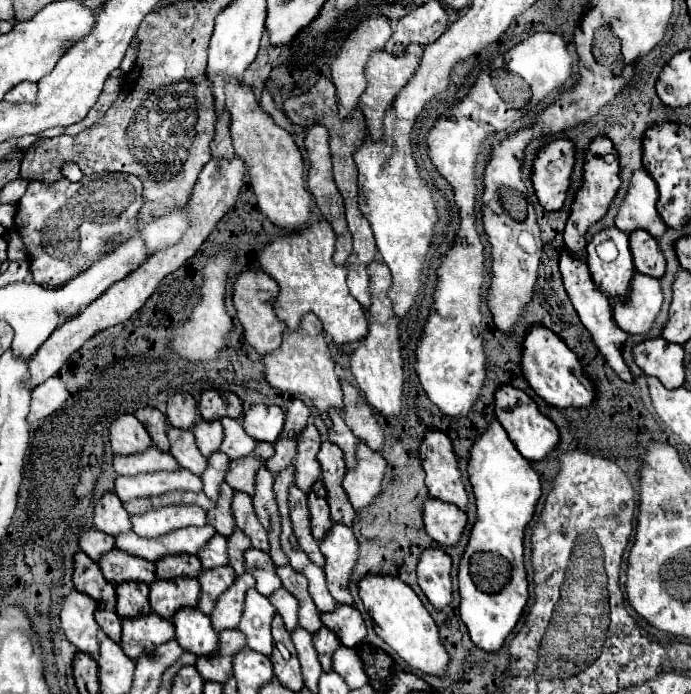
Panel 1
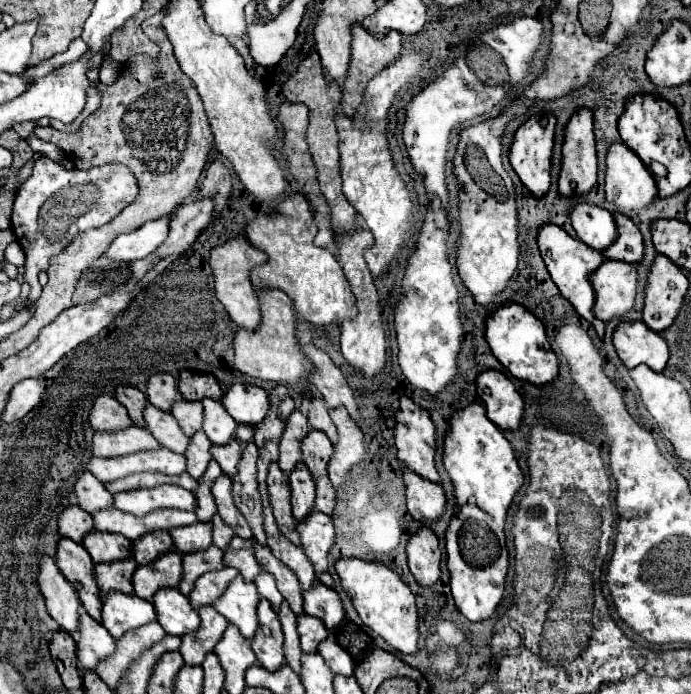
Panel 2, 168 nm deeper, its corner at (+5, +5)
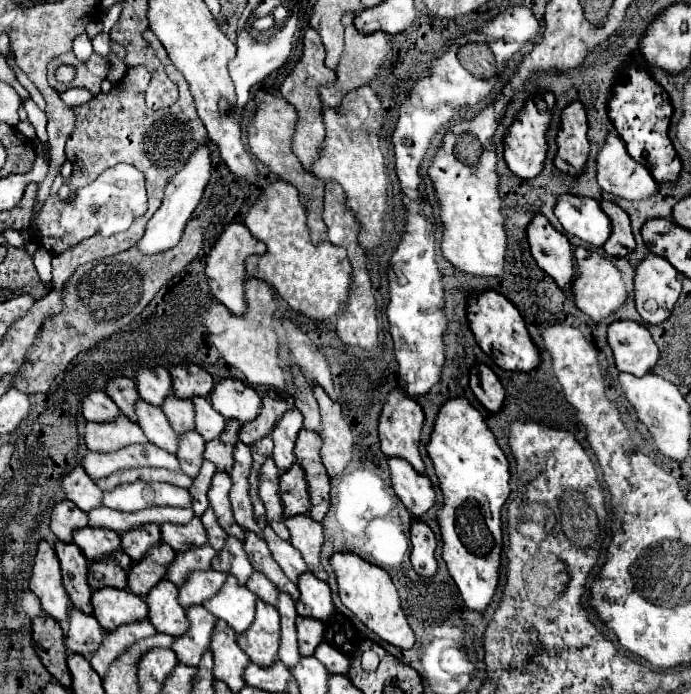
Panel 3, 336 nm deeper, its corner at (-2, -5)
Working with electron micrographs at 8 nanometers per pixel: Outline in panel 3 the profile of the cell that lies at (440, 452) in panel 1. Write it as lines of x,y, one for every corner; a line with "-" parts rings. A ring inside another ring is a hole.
394,389
384,407
382,407
382,415
380,415
380,423
378,423
378,435
380,435
380,443
382,443
382,451
388,457
400,457
406,459
418,473
426,473
426,465
422,461
422,453
418,449
420,437
422,437
422,427
424,427
424,411
422,407
410,399
402,389

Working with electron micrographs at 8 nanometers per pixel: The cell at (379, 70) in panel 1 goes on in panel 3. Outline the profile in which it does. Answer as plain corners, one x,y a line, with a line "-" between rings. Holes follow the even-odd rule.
344,15
342,17
342,23
346,27
346,55
342,57
342,63
338,65
338,81
330,87
324,87
320,89
320,95
322,95
322,101
326,107
340,107
343,98
349,91
354,91
366,83
370,83
376,75
378,75
378,69
384,65
386,57
390,55
392,51
392,41
386,33
382,31
376,31
374,35
362,35
356,31
354,27
354,17
352,15

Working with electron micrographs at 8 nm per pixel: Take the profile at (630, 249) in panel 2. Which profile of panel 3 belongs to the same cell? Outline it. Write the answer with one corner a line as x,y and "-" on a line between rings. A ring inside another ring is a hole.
602,201
600,205
602,205
604,213
610,217
610,223
612,223
612,235
606,241
604,251
612,257
630,255
636,249
636,241
634,241
634,235
632,235
632,229
630,229
628,215
618,205
614,205
610,201

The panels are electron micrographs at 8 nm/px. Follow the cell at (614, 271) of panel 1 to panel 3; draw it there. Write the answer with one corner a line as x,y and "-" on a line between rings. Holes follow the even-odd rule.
562,195
554,207
554,213
566,233
580,237
594,247
604,247
610,239
610,219
596,199

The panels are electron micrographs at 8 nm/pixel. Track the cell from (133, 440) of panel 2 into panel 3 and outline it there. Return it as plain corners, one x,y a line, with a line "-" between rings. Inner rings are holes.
120,415
114,423
86,423
84,441
86,447
94,453
114,453
134,443
148,443
140,427
136,423
130,423
130,419
126,419
124,415

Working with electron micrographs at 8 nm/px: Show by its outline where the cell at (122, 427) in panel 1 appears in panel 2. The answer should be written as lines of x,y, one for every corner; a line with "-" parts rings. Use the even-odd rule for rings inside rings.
99,395
89,411
89,423
97,431
119,431
131,425
127,409
113,395

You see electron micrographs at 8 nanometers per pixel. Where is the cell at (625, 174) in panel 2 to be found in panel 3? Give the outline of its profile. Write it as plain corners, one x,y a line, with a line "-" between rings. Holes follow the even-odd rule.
610,133
610,139
606,139
596,161
598,185
616,197
626,201
644,201
658,189
650,171
628,155
624,141
616,133

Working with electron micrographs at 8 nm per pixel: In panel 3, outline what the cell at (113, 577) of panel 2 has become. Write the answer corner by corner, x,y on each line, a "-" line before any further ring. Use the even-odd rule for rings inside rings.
118,551
118,555
110,555
110,559
104,559
102,563
92,563
90,565
90,587
94,591
104,589
104,587
126,589
130,567
132,567
132,561
122,551

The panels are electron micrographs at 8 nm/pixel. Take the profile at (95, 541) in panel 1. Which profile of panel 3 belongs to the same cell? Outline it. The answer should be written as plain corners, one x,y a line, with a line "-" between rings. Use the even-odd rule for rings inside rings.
62,501
54,507
52,513
52,531
56,533
56,537
64,543
72,543
74,531
88,527
88,515
78,511
78,507
74,507
74,503
70,501

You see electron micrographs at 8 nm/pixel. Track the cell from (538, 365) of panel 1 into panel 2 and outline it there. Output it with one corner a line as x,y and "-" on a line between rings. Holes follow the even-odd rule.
507,301
499,309
495,309
487,317
485,333
487,333
487,343
491,345
491,351
513,377
529,381
533,385
543,385
557,377
559,363
555,353
551,351
543,323
521,305

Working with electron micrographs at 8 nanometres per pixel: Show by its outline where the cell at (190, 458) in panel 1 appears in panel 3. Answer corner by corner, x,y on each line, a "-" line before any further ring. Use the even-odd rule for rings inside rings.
138,401
138,425
150,443
162,447
168,453
178,451
178,433
170,427
170,421
160,407
150,407
146,401

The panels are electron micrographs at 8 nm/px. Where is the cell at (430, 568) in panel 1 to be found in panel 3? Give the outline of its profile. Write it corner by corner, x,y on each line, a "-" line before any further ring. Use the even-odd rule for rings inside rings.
414,521
412,523
412,567
420,577
434,577
438,571
438,561
436,561
436,537
432,529
422,523

